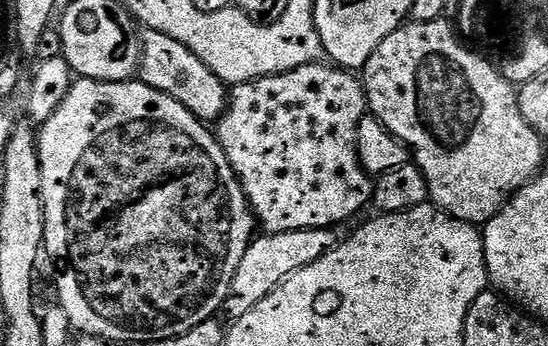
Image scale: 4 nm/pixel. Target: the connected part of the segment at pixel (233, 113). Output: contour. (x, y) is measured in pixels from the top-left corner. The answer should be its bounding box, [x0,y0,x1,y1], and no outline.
[214,61,374,233]

